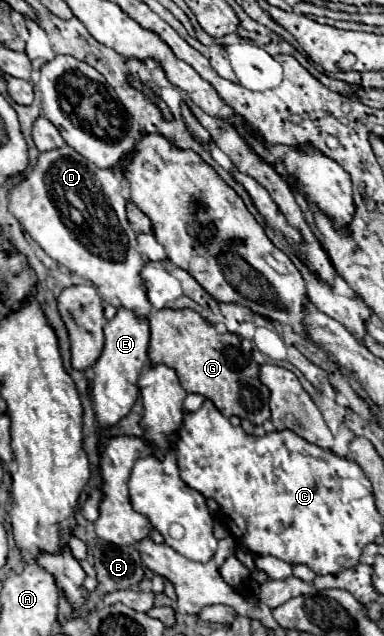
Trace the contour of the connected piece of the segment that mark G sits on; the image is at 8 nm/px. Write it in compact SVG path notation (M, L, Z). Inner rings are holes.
M163 308L149 316L151 342L149 358L153 364L171 366L185 392L201 394L219 408L223 416L247 418L251 424L261 426L269 420L269 388L259 380L259 364L241 350L241 338L225 332L219 334L201 314L191 308L171 310Z

